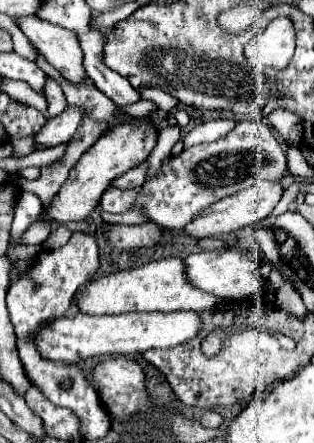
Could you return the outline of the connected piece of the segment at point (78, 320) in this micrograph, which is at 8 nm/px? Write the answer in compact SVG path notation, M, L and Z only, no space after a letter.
M171 311L171 313L123 313L123 315L101 315L101 317L93 317L93 315L73 315L73 317L59 317L51 323L47 323L39 333L35 343L39 345L39 353L45 359L51 361L73 361L79 363L87 357L95 357L95 355L131 355L131 353L143 353L149 349L169 349L175 345L181 345L185 341L189 341L191 337L195 337L201 329L203 321L201 315L195 311Z

